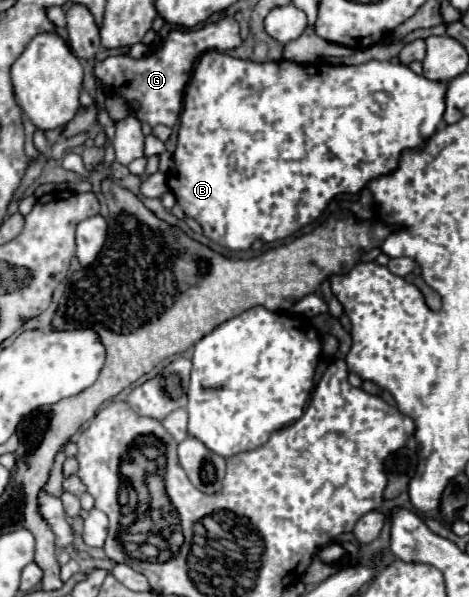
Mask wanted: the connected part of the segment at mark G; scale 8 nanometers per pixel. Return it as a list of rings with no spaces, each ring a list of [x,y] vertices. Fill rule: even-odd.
[[[225,17],[217,23],[205,23],[193,29],[173,29],[165,39],[163,47],[141,57],[133,59],[127,53],[111,55],[103,61],[95,61],[93,77],[99,79],[109,93],[115,93],[127,101],[133,115],[139,121],[155,125],[173,127],[179,121],[183,109],[183,91],[191,79],[193,65],[207,51],[231,51],[241,45],[239,23],[233,17]]]

